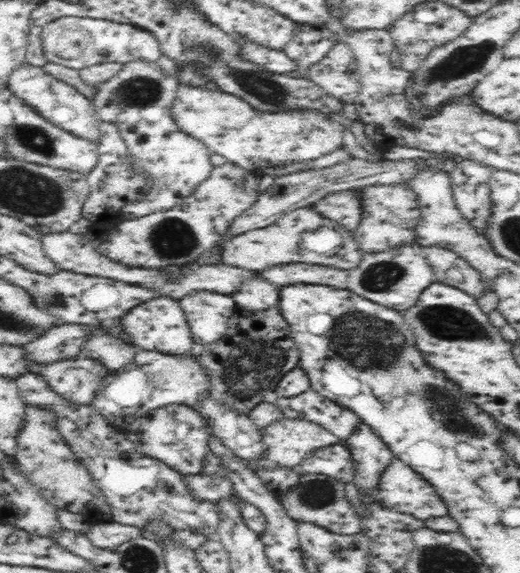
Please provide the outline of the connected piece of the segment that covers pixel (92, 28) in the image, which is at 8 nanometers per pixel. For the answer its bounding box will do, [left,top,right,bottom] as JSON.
[42,17,160,70]

